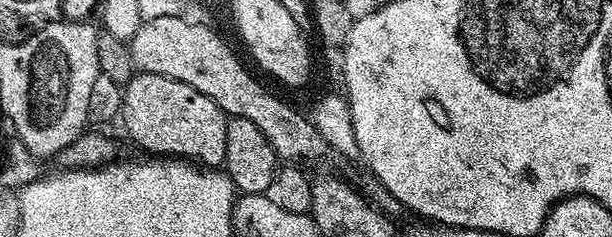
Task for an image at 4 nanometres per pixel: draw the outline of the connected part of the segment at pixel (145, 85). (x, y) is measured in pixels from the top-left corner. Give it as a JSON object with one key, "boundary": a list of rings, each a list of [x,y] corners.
{"boundary":[[[138,72],[122,89],[122,110],[120,113],[120,124],[126,127],[126,132],[143,148],[143,153],[153,154],[158,158],[188,158],[197,162],[202,166],[222,166],[225,165],[225,128],[228,117],[225,112],[220,110],[220,106],[216,106],[216,102],[212,102],[212,98],[208,98],[204,94],[200,94],[200,90],[196,90],[192,86],[188,86],[188,82],[180,82],[176,78],[168,78],[160,74],[152,74],[151,72]]]}

